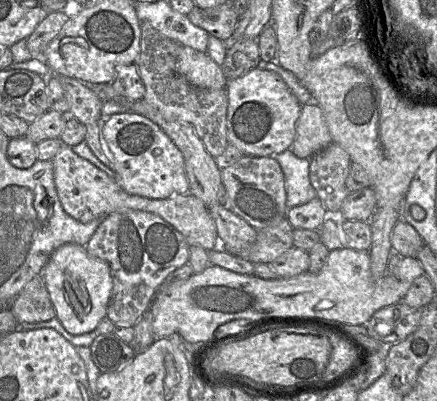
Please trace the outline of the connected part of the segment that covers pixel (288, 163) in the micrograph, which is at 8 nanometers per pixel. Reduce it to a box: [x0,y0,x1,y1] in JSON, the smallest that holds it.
[268,149,317,209]

